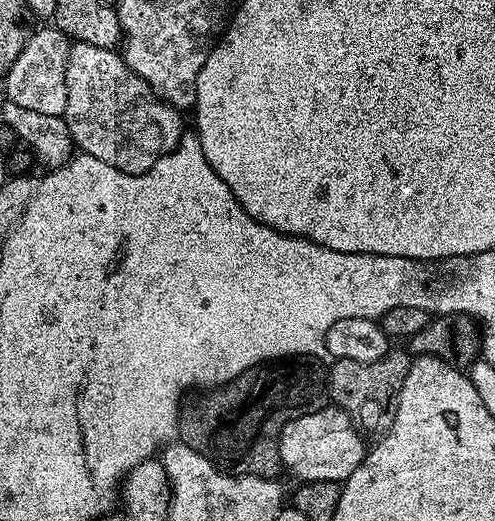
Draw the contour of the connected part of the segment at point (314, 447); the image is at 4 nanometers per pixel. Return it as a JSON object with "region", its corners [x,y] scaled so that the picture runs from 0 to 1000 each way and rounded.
{"region":[[[673,775],[628,795],[616,795],[578,812],[570,835],[562,839],[562,866],[576,908],[612,925],[697,925],[711,906],[733,887],[741,869],[741,850],[731,850],[733,835],[703,795]]]}

